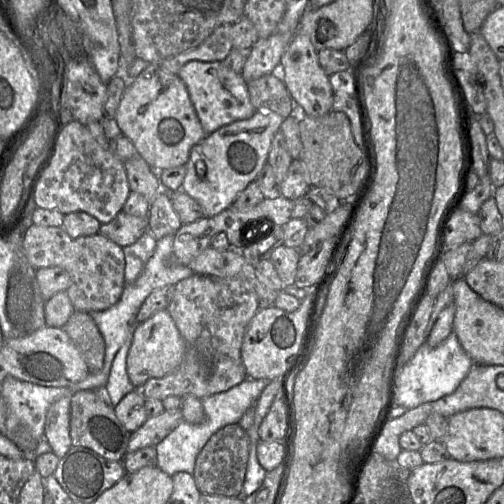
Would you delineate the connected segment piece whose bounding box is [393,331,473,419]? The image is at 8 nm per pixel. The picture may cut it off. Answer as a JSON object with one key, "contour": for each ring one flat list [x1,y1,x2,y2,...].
{"contour":[[454,331,438,346,422,344,413,358,400,367,396,378,393,419,417,406,452,394,468,374,472,359,461,346]]}

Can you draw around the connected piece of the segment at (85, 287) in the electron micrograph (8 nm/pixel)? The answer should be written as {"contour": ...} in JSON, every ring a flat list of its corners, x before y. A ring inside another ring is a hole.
{"contour":[[32,224,26,231,23,241,23,249,29,263,35,268,61,267,71,277,71,285,67,294,75,310,87,312,104,311,115,305,123,293,125,287,125,257,123,248,97,233,91,236,73,238,63,229,56,226,38,226]]}

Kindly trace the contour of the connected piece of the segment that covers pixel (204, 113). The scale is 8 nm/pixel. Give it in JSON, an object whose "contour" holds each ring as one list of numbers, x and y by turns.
{"contour":[[192,60,187,62,177,75,187,88,191,103,206,134,232,122,248,119,256,111,241,73,230,70,222,61]]}

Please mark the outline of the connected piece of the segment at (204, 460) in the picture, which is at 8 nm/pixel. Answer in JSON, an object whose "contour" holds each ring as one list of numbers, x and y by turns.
{"contour":[[229,424,214,433,196,458,193,477,201,494,243,497,250,439,239,424]]}

